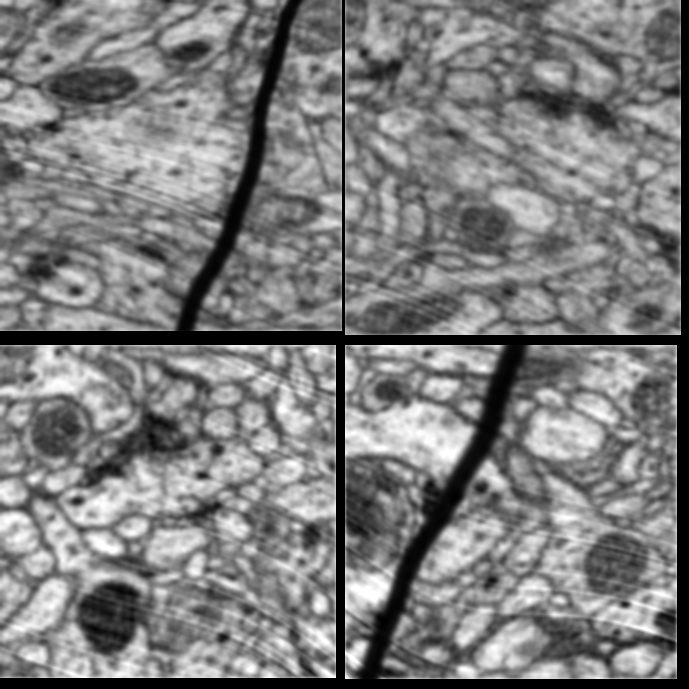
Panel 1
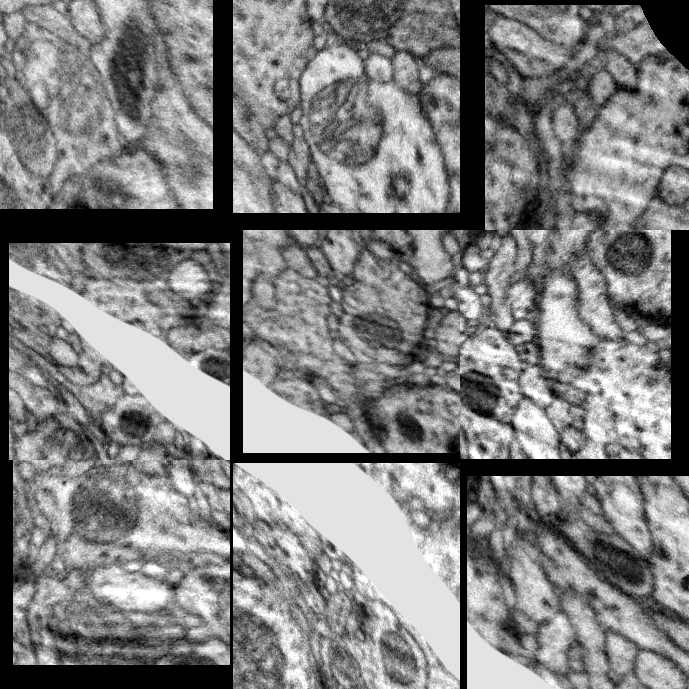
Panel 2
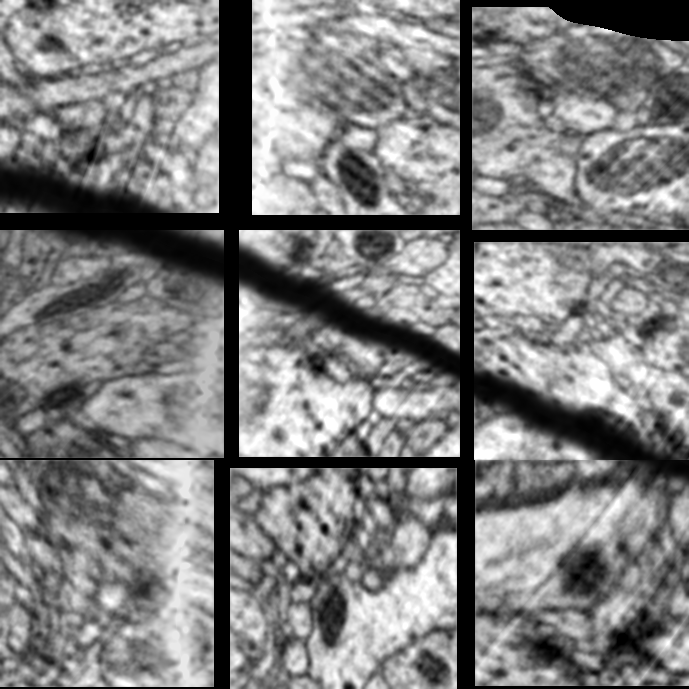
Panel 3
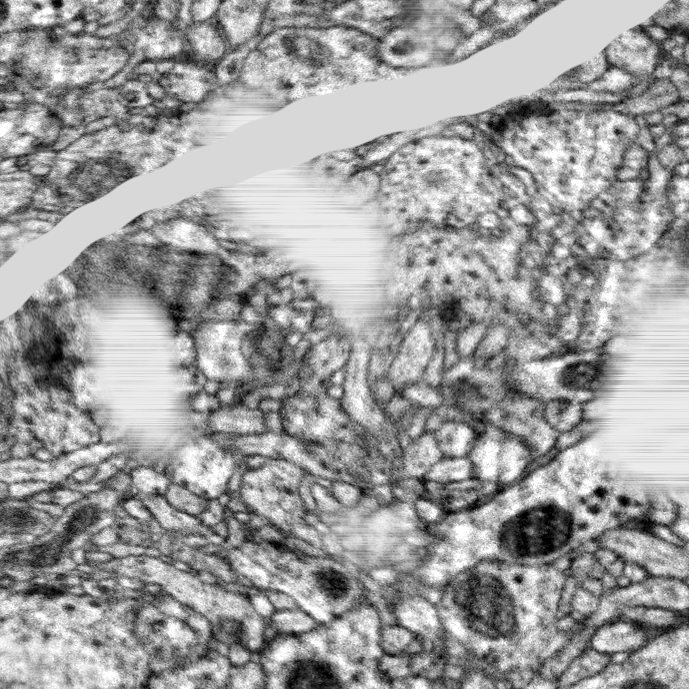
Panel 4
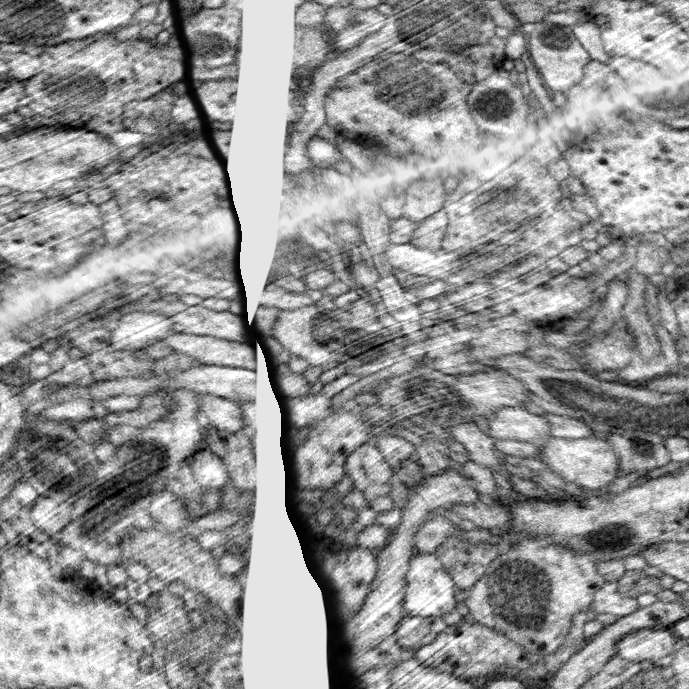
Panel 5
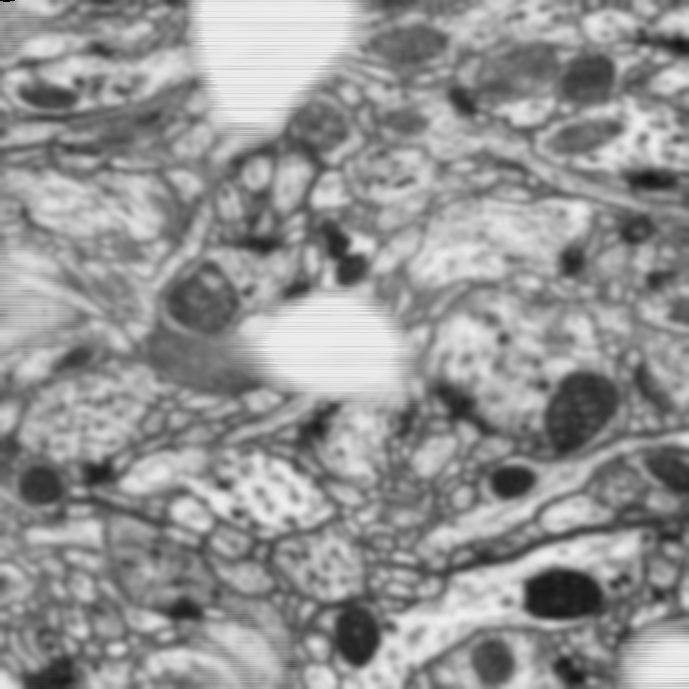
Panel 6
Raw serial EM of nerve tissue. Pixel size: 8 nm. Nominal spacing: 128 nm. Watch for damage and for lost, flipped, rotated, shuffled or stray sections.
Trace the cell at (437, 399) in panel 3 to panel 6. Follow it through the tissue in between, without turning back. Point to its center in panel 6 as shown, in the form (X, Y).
(343, 493)

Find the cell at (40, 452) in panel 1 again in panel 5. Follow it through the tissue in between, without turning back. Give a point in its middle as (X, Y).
(367, 469)

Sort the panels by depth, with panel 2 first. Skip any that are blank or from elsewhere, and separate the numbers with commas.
2, 3, 6, 4, 5, 1

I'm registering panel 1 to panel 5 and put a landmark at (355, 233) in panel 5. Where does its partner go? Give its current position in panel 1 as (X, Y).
(417, 190)

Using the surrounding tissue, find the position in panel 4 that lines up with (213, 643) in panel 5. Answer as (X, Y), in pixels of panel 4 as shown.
(184, 629)

